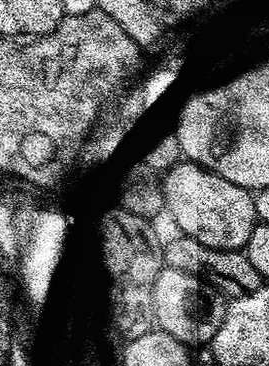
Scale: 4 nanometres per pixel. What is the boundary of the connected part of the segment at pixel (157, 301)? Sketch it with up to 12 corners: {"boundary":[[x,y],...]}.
{"boundary":[[166,266],[153,285],[155,322],[188,346],[210,345],[223,293]]}

